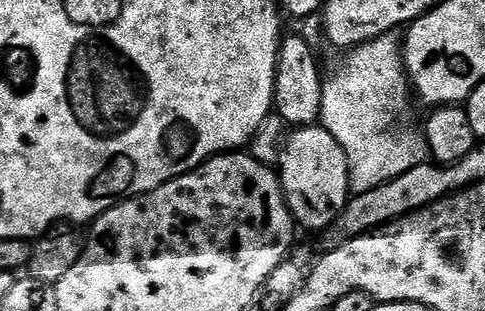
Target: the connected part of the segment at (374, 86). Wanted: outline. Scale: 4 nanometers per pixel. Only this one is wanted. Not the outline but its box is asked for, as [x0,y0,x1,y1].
[318,32,425,194]

